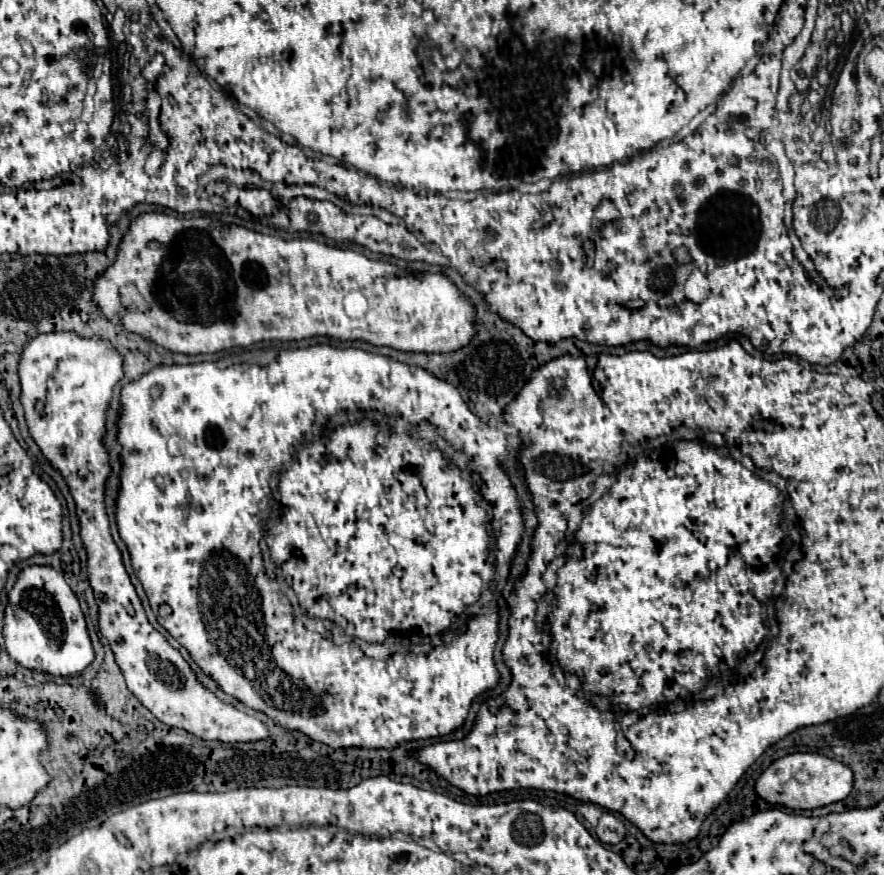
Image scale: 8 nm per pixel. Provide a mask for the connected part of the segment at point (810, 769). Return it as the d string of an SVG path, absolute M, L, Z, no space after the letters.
M788 754L772 762L756 782L756 794L770 804L782 804L792 810L810 810L840 802L852 792L854 774L838 760L820 754Z

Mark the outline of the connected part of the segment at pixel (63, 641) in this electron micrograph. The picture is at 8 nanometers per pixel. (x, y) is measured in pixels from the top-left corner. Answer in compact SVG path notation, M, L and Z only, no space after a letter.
M30 566L20 572L8 594L4 640L6 652L16 664L62 678L80 676L96 658L78 598L64 576L50 566Z

